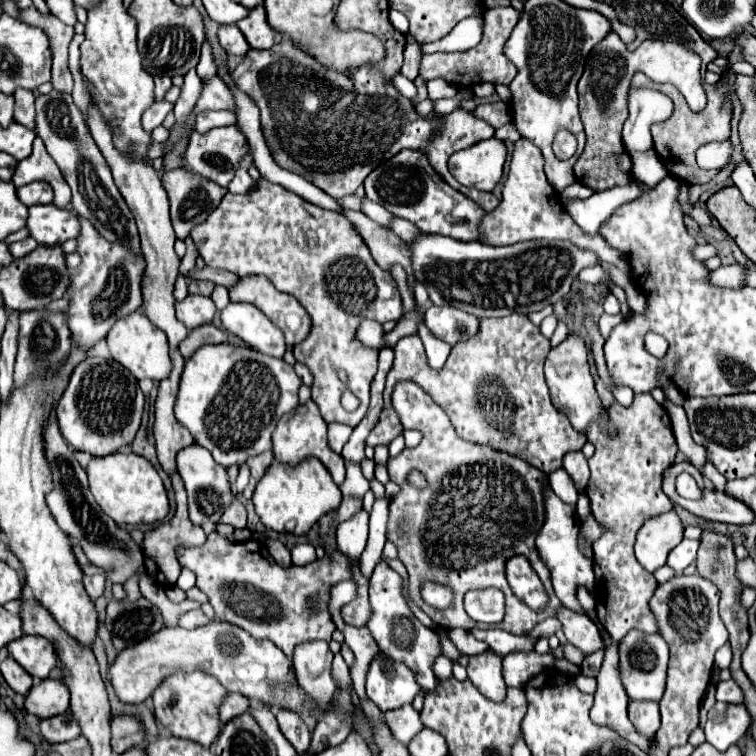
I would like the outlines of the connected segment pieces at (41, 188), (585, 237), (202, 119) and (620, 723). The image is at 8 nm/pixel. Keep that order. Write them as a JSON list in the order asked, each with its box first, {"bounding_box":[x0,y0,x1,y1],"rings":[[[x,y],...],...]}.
[{"bounding_box":[16,182,52,206],"rings":[[[32,182],[22,188],[16,188],[16,194],[22,204],[34,206],[34,204],[52,204],[52,188],[46,182]]]},{"bounding_box":[478,138,628,274],"rings":[[[520,138],[516,142],[516,150],[512,154],[508,178],[502,188],[502,202],[498,204],[496,210],[490,214],[484,214],[478,226],[480,232],[480,242],[490,244],[490,246],[504,246],[504,244],[516,244],[522,240],[538,240],[538,238],[548,238],[548,240],[568,240],[580,248],[594,250],[602,260],[618,264],[620,270],[628,274],[628,260],[610,248],[600,236],[590,236],[578,228],[578,224],[566,214],[562,204],[558,202],[556,190],[548,184],[544,176],[544,156],[542,152],[526,138]]]},{"bounding_box":[196,112,236,132],"rings":[[[202,112],[198,114],[196,118],[196,130],[198,132],[208,132],[212,128],[218,128],[218,126],[230,126],[230,124],[236,124],[236,114],[234,112]]]},{"bounding_box":[590,644,652,754],"rings":[[[618,644],[606,646],[606,656],[602,662],[602,668],[596,676],[596,692],[594,692],[594,704],[590,710],[590,718],[600,724],[616,730],[622,738],[634,742],[641,750],[649,754],[652,750],[651,741],[638,734],[632,722],[628,720],[628,696],[622,688],[620,676],[618,676]]]}]

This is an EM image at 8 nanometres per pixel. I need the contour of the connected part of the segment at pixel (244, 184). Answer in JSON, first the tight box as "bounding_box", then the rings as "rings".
{"bounding_box":[228,154,254,194],"rings":[[[246,154],[244,156],[244,160],[242,160],[242,166],[240,166],[240,170],[236,172],[236,176],[234,176],[234,180],[230,182],[230,186],[228,186],[228,192],[232,192],[232,194],[244,194],[248,188],[252,188],[254,186],[254,180],[248,176],[248,166],[252,164],[252,156],[250,154]]]}

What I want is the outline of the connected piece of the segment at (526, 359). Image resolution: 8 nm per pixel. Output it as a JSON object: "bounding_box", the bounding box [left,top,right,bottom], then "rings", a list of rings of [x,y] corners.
{"bounding_box":[366,314,587,474],"rings":[[[524,314],[482,318],[480,332],[470,340],[458,342],[440,370],[428,366],[424,346],[417,334],[405,336],[394,346],[394,366],[384,390],[384,410],[366,438],[366,444],[390,444],[404,432],[390,398],[396,382],[412,380],[450,416],[452,426],[462,440],[488,444],[496,450],[514,454],[544,474],[554,472],[562,466],[566,452],[582,449],[587,436],[574,430],[568,418],[550,402],[542,370],[548,352],[550,342]]]}

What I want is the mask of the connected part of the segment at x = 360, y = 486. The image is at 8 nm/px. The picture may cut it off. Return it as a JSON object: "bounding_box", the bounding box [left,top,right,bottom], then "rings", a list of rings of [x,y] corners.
{"bounding_box":[340,460,370,498],"rings":[[[346,460],[346,480],[344,480],[344,484],[340,486],[342,494],[350,492],[350,494],[356,494],[356,496],[362,498],[368,488],[370,488],[370,482],[364,478],[360,464]]]}

